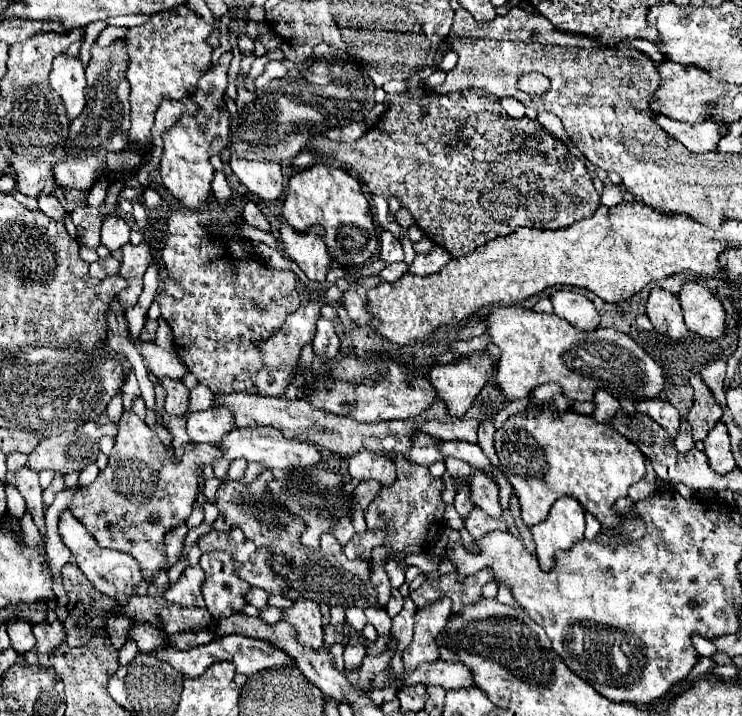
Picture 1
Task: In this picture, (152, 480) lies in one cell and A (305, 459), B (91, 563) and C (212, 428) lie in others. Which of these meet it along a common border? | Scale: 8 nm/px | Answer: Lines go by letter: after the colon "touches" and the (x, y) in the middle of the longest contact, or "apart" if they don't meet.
A: touches (222, 453)
B: touches (107, 547)
C: touches (206, 442)

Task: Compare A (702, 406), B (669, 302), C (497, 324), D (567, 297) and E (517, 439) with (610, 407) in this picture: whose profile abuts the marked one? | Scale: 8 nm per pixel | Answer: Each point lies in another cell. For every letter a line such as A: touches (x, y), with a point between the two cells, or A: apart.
A: apart
B: apart
C: touches (606, 391)
D: apart
E: touches (599, 421)

